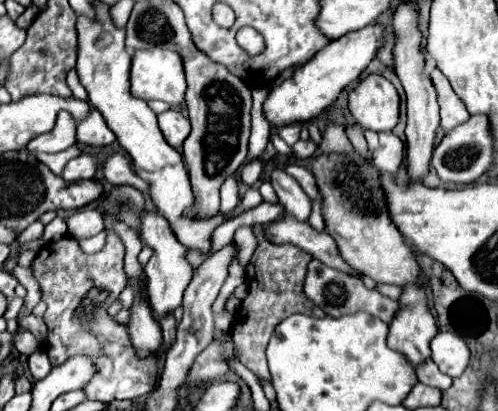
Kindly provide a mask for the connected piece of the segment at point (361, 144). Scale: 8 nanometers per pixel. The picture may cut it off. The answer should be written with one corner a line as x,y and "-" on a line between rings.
354,123
354,125
348,125
348,127
346,127
346,135
348,135
350,143
354,145
354,149
356,149
358,153
368,153
368,147
366,147
366,139
364,139
362,127
358,127
356,123

